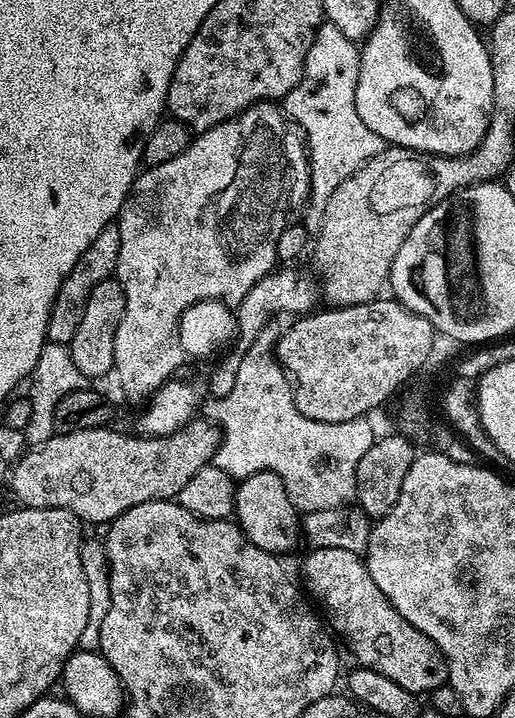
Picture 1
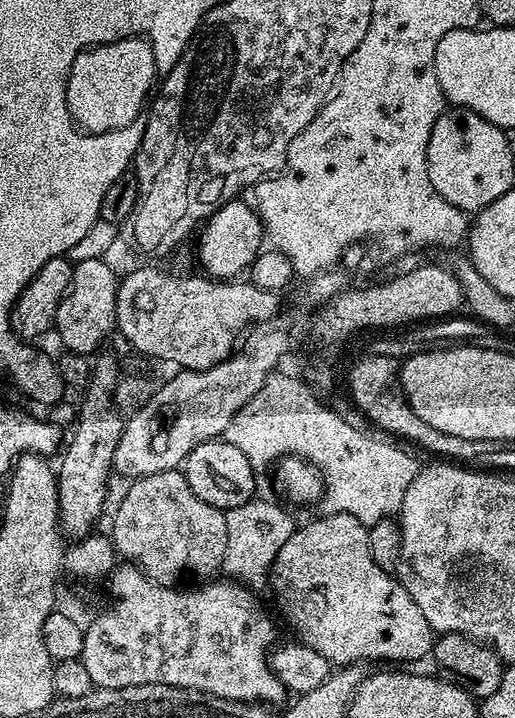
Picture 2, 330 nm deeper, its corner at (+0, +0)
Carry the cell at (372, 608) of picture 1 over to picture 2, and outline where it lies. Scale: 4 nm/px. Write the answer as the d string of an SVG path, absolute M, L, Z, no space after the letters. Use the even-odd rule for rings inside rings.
M320 514L317 515L317 520L312 520L309 524L301 523L299 527L297 527L296 532L294 534L290 534L290 539L287 540L286 546L282 546L282 550L278 550L278 558L272 564L272 570L270 573L270 588L272 584L272 592L276 595L276 604L280 607L280 612L282 615L288 619L288 624L293 628L294 631L297 632L299 643L305 644L306 646L310 646L310 650L318 650L318 654L322 654L322 658L326 658L329 664L333 666L348 666L353 662L360 662L356 660L420 660L429 655L432 651L432 645L434 643L434 633L432 627L430 626L430 622L426 622L426 618L422 615L422 610L418 610L418 602L414 602L414 598L410 598L410 594L403 586L400 585L400 581L396 579L393 573L387 572L386 570L382 570L381 567L377 565L376 562L371 558L370 546L368 545L368 531L369 525L363 524L362 522L358 522L358 518L354 518L351 514Z

